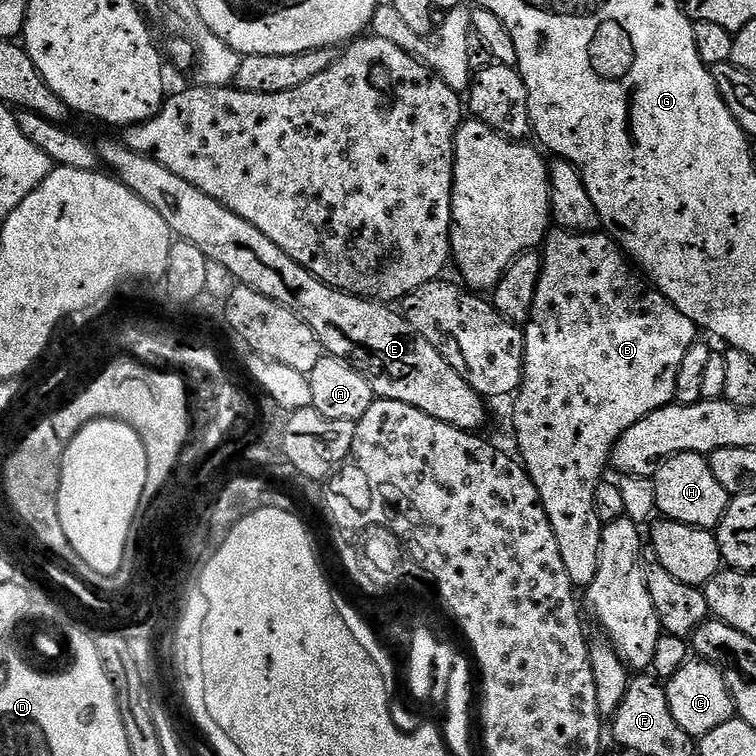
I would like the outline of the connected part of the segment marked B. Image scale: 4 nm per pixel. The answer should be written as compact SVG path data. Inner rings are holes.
M563 230L549 231L543 245L542 245L542 259L540 261L540 277L538 278L538 294L534 294L534 306L530 310L530 318L528 323L523 325L524 334L524 380L520 383L519 392L515 393L514 401L516 405L512 408L512 428L516 431L516 444L520 447L518 453L519 459L527 470L528 476L534 482L534 486L540 495L540 504L546 510L550 526L554 530L554 538L558 538L558 550L562 550L562 562L566 562L566 574L570 574L570 582L577 589L587 589L590 582L594 582L594 574L598 574L598 546L600 545L600 530L601 522L598 514L594 514L594 490L596 485L600 483L602 477L605 475L604 467L607 469L612 457L612 450L616 445L616 440L630 430L630 426L634 426L634 422L638 422L642 418L646 418L646 414L650 414L659 408L665 408L667 404L673 403L676 399L676 383L678 382L678 366L682 366L682 358L686 355L686 350L690 350L690 346L697 343L698 329L696 323L690 318L686 318L686 314L682 314L682 310L678 310L671 302L660 293L657 288L652 287L651 283L633 265L630 263L625 251L612 239L611 236L605 234L603 231L599 232L565 232Z

